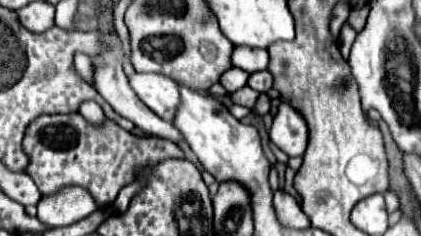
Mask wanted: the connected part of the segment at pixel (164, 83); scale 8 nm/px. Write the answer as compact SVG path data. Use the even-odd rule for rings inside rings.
M134 73L128 77L128 83L146 107L150 107L158 117L172 121L180 101L176 83L172 79L158 73Z

